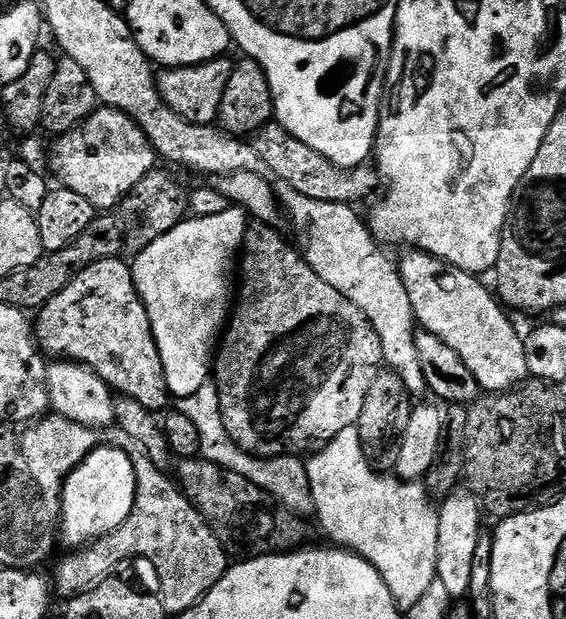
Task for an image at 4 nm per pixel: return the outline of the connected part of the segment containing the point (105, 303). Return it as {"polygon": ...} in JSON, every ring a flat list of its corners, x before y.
{"polygon":[[114,258,87,266,87,270,39,309,35,335,42,353,86,364,122,397,129,397,157,414,160,408,168,409,171,404,163,358,133,281,132,267,123,261]]}

